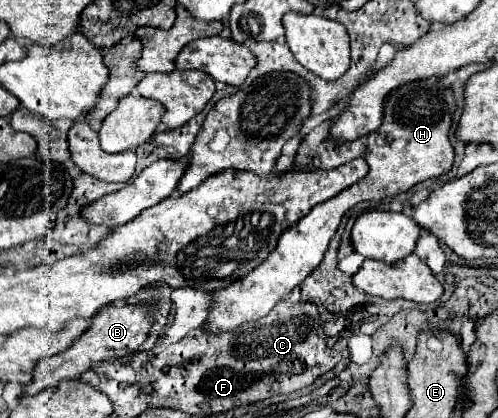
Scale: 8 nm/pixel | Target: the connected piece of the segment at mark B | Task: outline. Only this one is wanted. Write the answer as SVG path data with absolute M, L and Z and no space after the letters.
M123 302L105 306L101 312L97 312L97 316L93 316L93 320L89 320L89 328L65 352L45 358L43 362L37 364L37 368L33 372L33 382L25 386L23 396L33 396L41 390L57 386L61 380L77 378L81 372L89 370L97 362L103 362L109 358L121 358L121 356L137 352L151 330L151 322L153 322L151 306L141 306L141 304L129 306Z

